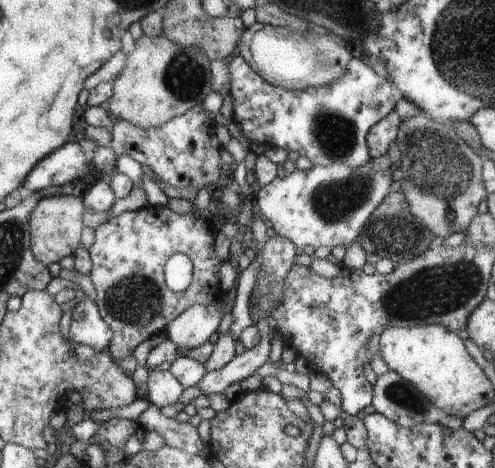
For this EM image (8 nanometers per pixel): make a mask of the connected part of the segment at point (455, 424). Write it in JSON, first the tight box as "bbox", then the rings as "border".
{"bbox":[373,371,463,430],"border":[[[388,371],[382,376],[378,376],[375,385],[375,403],[373,404],[376,413],[382,414],[388,420],[394,421],[395,424],[402,425],[405,428],[414,427],[419,423],[440,424],[450,430],[461,429],[463,419],[457,415],[450,415],[432,403],[426,396],[423,396],[419,388],[414,384],[403,380],[401,375],[396,372]]]}

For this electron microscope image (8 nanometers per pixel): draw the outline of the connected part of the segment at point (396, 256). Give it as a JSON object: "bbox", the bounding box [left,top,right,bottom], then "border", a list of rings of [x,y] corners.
{"bbox":[360,190,435,265],"border":[[[400,190],[389,195],[375,209],[371,221],[365,225],[360,243],[367,254],[375,254],[380,259],[390,259],[396,265],[422,255],[431,247],[431,241],[434,237],[435,234],[409,212],[406,196]]]}

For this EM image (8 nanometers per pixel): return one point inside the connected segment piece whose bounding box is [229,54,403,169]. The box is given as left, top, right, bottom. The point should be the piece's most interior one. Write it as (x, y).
(328, 124)

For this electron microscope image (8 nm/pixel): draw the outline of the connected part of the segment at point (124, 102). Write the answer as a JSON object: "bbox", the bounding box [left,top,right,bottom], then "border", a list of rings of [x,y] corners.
{"bbox":[106,34,213,129],"border":[[[162,34],[156,37],[142,35],[136,42],[136,49],[128,56],[126,67],[122,70],[121,76],[118,76],[118,79],[112,83],[113,96],[106,104],[108,112],[114,119],[125,119],[142,129],[157,128],[184,115],[184,112],[190,111],[193,107],[201,107],[208,94],[213,90],[211,88],[213,82],[212,61],[197,47],[180,45]]]}

